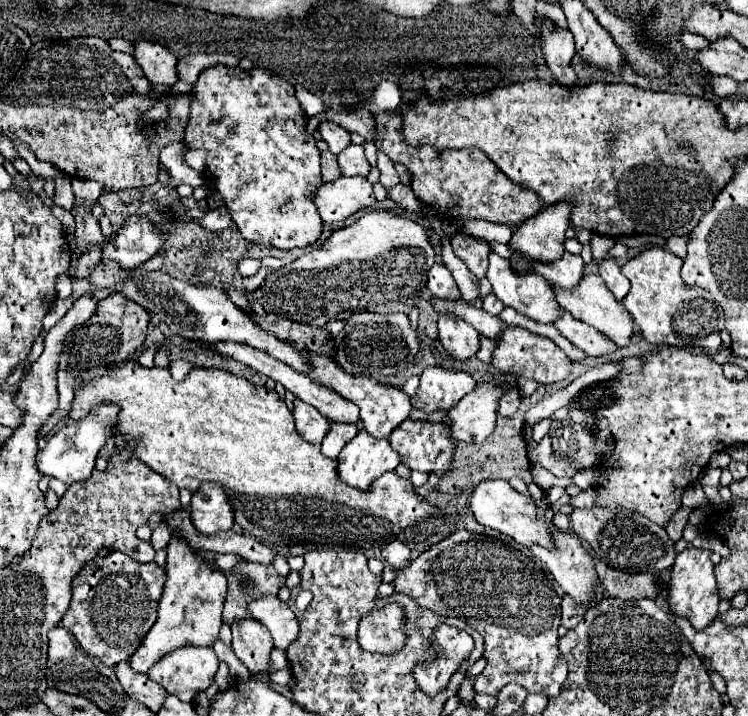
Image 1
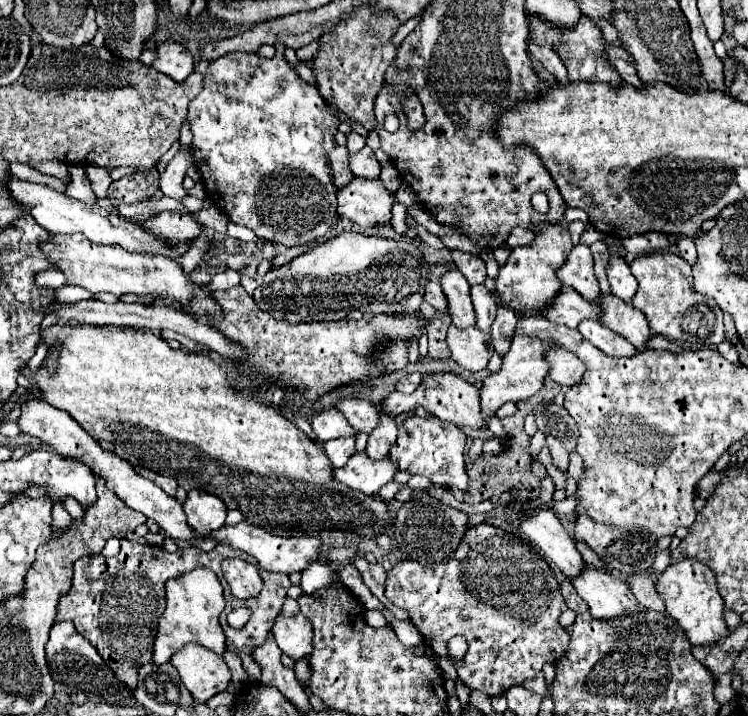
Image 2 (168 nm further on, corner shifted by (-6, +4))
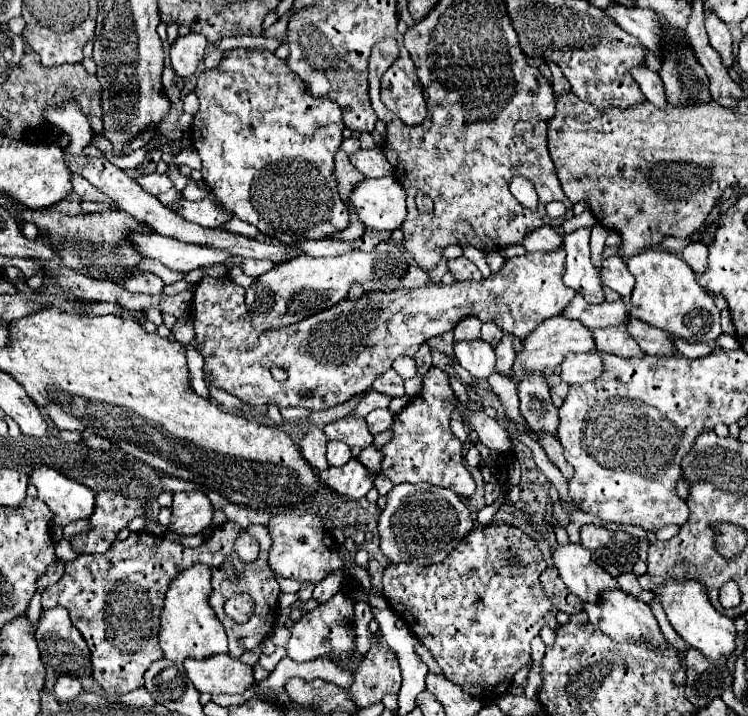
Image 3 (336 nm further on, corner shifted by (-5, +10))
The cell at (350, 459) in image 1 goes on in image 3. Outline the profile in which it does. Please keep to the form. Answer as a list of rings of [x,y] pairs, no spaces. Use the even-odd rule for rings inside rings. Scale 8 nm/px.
[[[358,459],[348,461],[340,469],[330,467],[326,471],[318,471],[318,477],[328,489],[348,501],[362,499],[374,487],[374,475],[370,475]]]

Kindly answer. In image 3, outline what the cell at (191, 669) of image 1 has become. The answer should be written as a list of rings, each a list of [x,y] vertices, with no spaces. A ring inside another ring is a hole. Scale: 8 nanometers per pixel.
[[[212,655],[202,661],[186,659],[186,673],[200,693],[242,695],[254,683],[254,671],[230,655]]]

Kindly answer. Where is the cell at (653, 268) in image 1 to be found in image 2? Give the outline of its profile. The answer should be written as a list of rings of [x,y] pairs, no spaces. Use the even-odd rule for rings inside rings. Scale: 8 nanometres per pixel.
[[[655,251],[637,257],[631,263],[631,273],[639,281],[639,289],[633,297],[633,307],[643,311],[653,333],[667,337],[669,341],[683,341],[689,345],[719,345],[729,341],[723,331],[723,311],[715,299],[709,299],[693,289],[691,265],[681,255],[671,251]]]

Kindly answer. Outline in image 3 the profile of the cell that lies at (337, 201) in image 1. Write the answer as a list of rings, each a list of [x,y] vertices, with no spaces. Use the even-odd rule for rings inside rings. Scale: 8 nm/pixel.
[[[396,177],[364,179],[350,201],[368,229],[396,231],[406,219],[406,193]]]

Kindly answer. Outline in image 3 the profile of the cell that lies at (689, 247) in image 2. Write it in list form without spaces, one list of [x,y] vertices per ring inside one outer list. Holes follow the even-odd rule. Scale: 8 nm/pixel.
[[[690,243],[684,253],[682,253],[684,261],[688,261],[688,265],[692,267],[692,271],[696,273],[696,277],[700,277],[706,269],[708,269],[708,247],[704,243]]]

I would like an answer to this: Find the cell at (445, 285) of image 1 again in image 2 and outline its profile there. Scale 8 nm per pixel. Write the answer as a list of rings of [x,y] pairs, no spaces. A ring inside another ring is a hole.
[[[451,269],[441,277],[441,287],[449,303],[449,315],[457,327],[469,327],[475,325],[475,311],[471,305],[469,295],[469,283],[467,279],[457,271]]]

